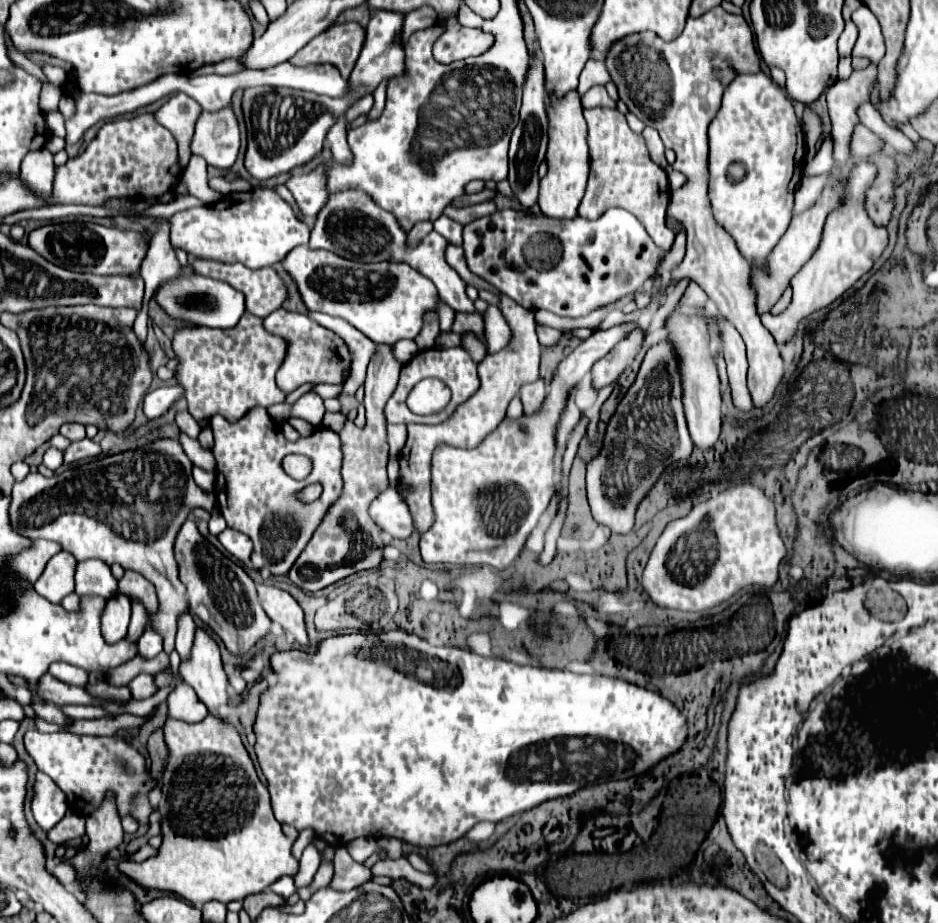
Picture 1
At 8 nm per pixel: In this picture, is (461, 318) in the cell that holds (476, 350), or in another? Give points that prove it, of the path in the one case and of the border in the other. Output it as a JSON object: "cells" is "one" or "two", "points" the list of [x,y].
{"cells":"two","points":[[463,334],[474,334],[486,346]]}

